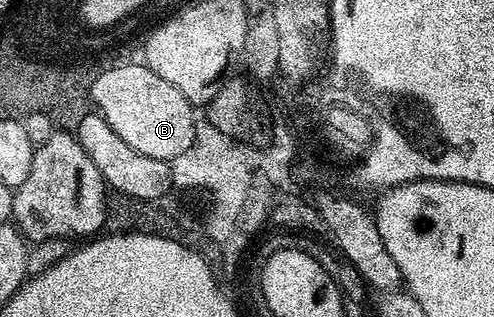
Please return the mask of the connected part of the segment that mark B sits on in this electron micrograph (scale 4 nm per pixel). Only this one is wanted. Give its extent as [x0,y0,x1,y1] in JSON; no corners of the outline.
[89,67,198,163]

